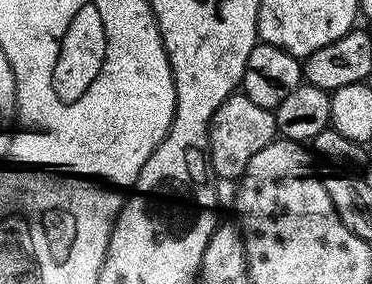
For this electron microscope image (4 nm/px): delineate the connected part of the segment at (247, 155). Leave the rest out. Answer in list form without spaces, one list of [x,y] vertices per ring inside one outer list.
[[[237,91],[224,101],[215,111],[209,124],[209,167],[214,178],[230,183],[236,182],[247,171],[247,163],[263,147],[267,147],[278,136],[277,118],[274,110],[259,107],[259,103],[251,103],[245,94]]]

